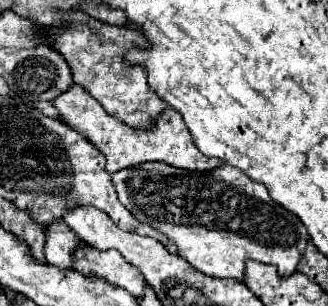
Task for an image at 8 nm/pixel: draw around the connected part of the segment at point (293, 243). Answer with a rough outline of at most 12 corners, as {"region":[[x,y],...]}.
{"region":[[142,163],[120,203],[194,269],[290,277],[310,241],[264,185]]}

